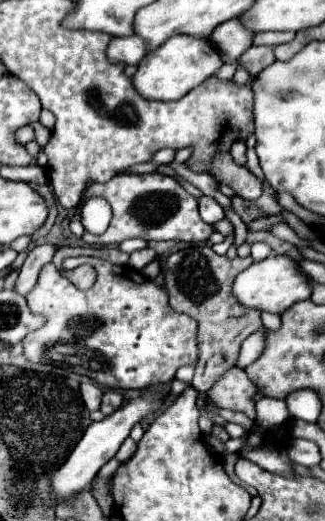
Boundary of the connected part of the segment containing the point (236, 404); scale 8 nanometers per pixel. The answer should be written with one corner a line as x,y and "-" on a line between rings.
232,367
228,369
206,393
208,399
212,399
216,405
222,405
232,411
242,411
250,419
256,421
256,409
254,409
254,395
256,385
246,377
244,369

